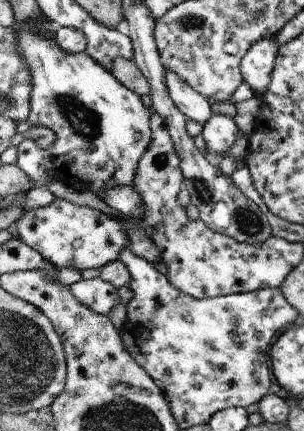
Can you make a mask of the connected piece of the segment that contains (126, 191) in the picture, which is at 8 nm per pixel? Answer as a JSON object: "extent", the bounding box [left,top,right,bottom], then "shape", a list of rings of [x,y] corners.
{"extent":[96,185,143,219],"shape":[[[117,185],[116,187],[98,190],[96,194],[105,204],[118,210],[125,218],[133,217],[142,219],[143,201],[140,194],[129,185]]]}

